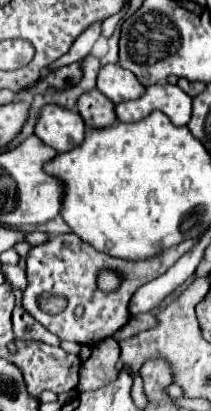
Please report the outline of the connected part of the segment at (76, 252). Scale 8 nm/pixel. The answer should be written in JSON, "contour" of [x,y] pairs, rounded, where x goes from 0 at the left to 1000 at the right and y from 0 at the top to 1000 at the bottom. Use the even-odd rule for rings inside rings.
{"contour":[[[308,567],[308,572],[251,572],[223,591],[175,596],[147,606],[128,625],[128,703],[109,713],[109,747],[242,810],[261,810],[289,830],[355,830],[384,839],[450,839],[488,830],[498,820],[526,820],[555,800],[573,800],[611,781],[611,727],[621,718],[716,679],[773,669],[858,620],[877,620],[924,586],[867,586],[858,596],[829,596],[820,606],[782,606],[763,625],[725,625],[725,635],[573,635],[564,625],[517,625],[507,616],[460,616],[422,591],[384,586],[355,567]],[[479,655],[545,655],[564,659],[592,684],[583,693],[536,708],[536,713],[488,713],[460,698],[460,664]],[[194,718],[251,718],[251,723],[308,723],[318,747],[308,757],[242,766],[185,747],[185,723]],[[393,742],[403,757],[384,771],[355,766],[355,747]]]}

